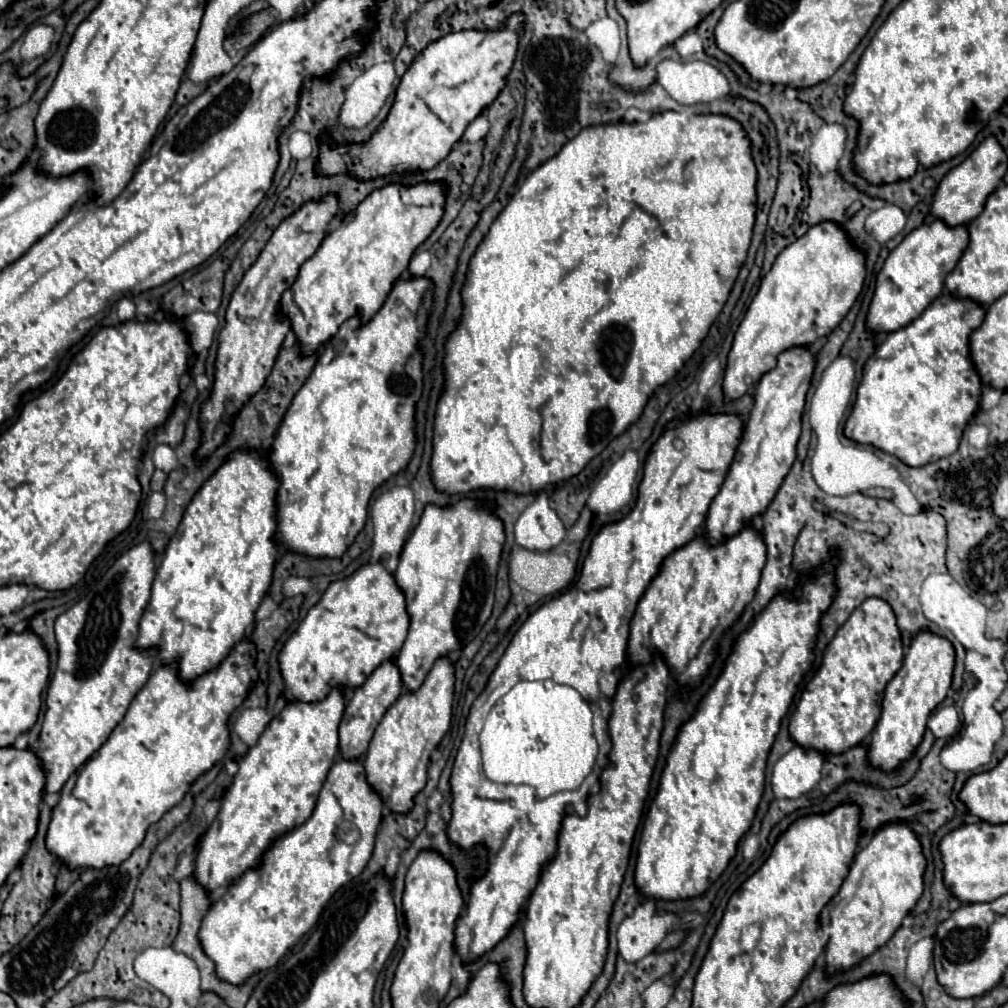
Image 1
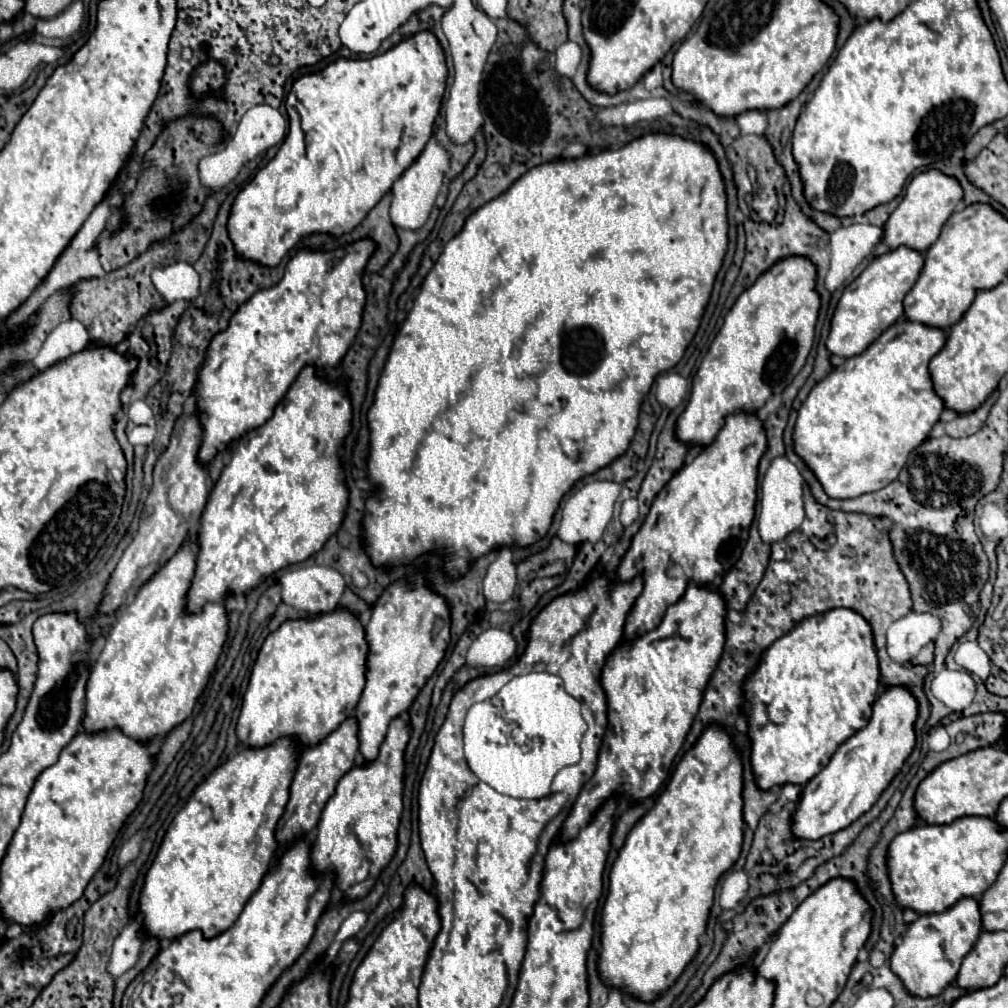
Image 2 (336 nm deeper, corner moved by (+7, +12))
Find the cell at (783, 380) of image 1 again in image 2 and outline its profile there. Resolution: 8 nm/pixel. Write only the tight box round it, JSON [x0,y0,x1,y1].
[615,410,767,638]

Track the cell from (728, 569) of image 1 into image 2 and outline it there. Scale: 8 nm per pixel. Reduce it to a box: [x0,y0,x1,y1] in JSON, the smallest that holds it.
[561,582,727,840]

